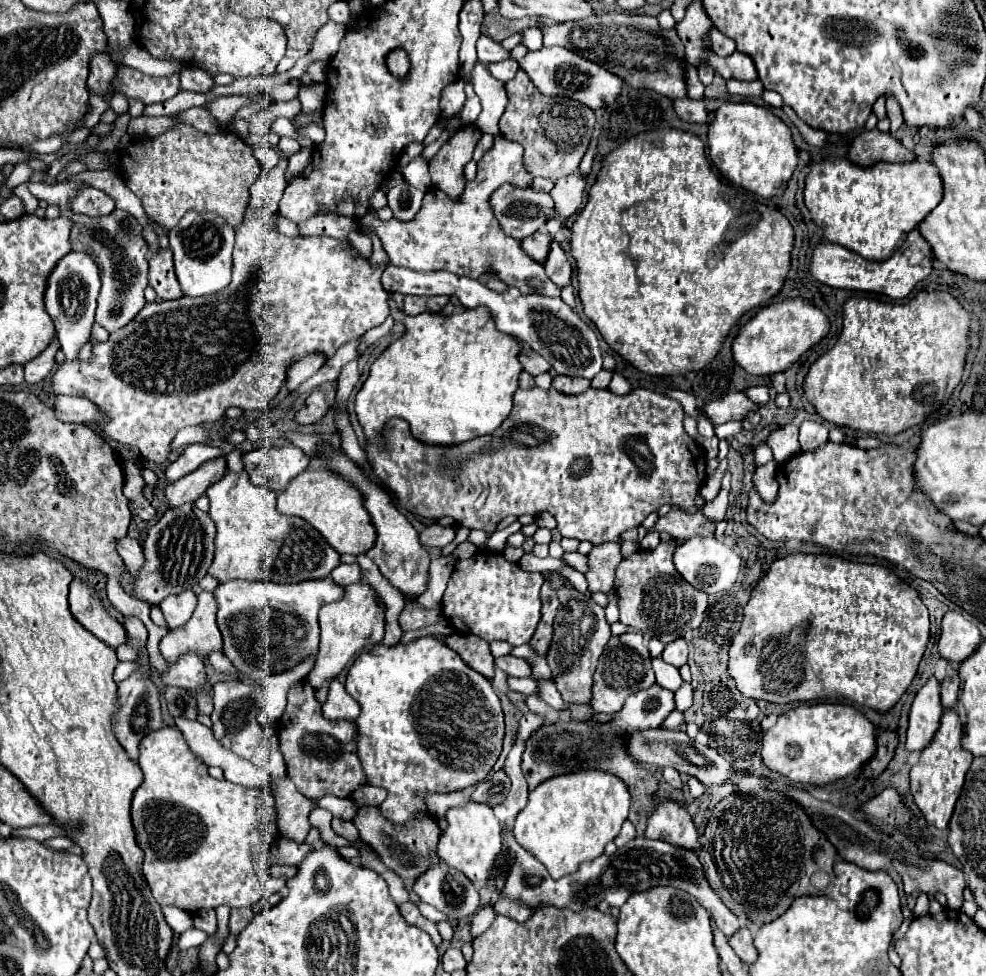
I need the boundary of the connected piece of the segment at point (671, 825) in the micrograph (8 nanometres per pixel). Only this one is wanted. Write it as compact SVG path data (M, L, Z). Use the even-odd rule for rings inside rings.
M661 799L653 803L653 811L647 819L643 835L649 839L661 839L673 845L699 849L697 829L691 815L673 799Z

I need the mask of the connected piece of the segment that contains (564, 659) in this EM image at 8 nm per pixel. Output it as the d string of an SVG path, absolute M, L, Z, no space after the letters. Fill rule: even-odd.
M547 575L547 579L551 579L559 587L561 599L561 607L553 623L553 641L547 651L547 663L553 673L553 683L557 685L557 691L561 693L563 701L587 705L591 703L591 683L597 659L611 637L611 625L607 623L605 607L597 605L589 593L579 593L577 589L567 587L565 581L551 575Z

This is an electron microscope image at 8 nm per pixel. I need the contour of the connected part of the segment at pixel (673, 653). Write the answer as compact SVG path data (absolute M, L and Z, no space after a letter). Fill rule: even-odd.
M681 637L681 639L675 639L675 641L667 643L661 657L663 657L667 663L673 663L675 667L681 667L681 665L687 663L687 651L689 651L689 645L687 645L687 641Z

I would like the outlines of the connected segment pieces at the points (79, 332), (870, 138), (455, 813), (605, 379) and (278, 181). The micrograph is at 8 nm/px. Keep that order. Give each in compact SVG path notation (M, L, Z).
M67 253L63 259L59 259L55 269L47 277L45 305L47 305L47 313L51 315L55 323L57 339L61 343L61 351L67 355L67 361L77 359L79 347L87 343L87 337L93 327L99 287L101 287L101 281L99 281L97 265L85 253Z
M879 129L863 131L853 139L853 145L849 149L849 159L855 163L873 163L877 159L881 161L893 161L893 163L909 163L915 161L915 153L903 147L899 139L895 139L891 133L883 133Z
M469 799L463 807L451 807L445 813L447 827L441 833L437 853L439 857L453 869L463 871L471 881L487 881L495 861L501 853L501 835L499 835L499 821L493 815L493 807L485 803L475 803Z
M602 369L592 380L591 380L591 387L595 387L596 389L604 389L606 388L613 375L615 373L615 370L609 371Z
M279 151L279 165L273 171L263 173L257 179L257 183L251 187L249 207L259 207L265 211L277 211L279 209L279 199L281 199L283 189L287 185L287 181L285 181L287 163L289 163L289 157L283 151Z

